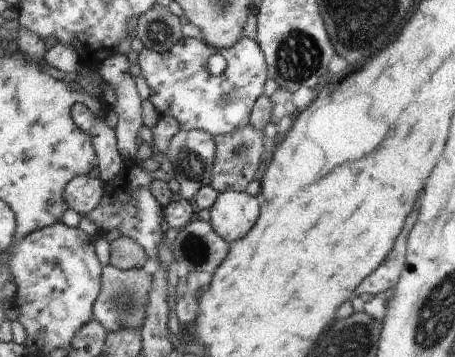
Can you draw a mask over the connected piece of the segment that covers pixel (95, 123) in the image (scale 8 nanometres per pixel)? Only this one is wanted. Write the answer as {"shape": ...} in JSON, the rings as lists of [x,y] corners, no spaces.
{"shape":[[[77,102],[71,108],[73,123],[90,137],[90,145],[94,147],[96,165],[100,172],[100,180],[110,183],[122,170],[124,159],[120,155],[114,129],[106,125],[104,119],[94,115],[94,111]]]}

